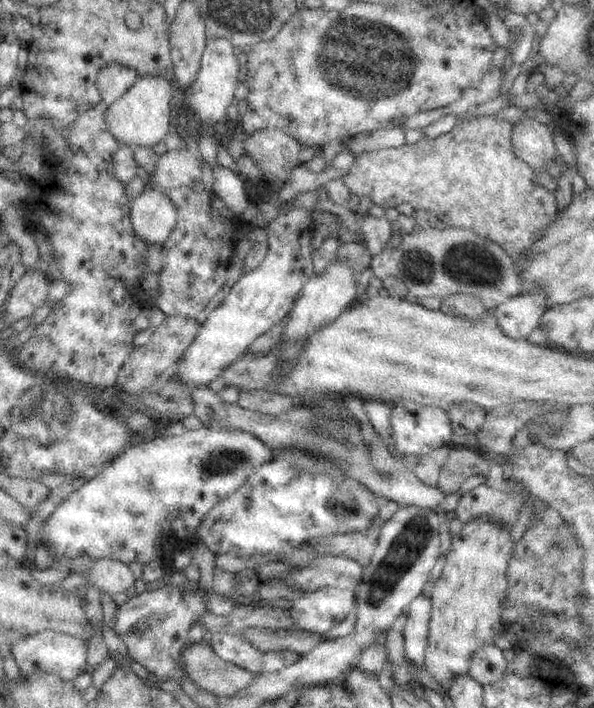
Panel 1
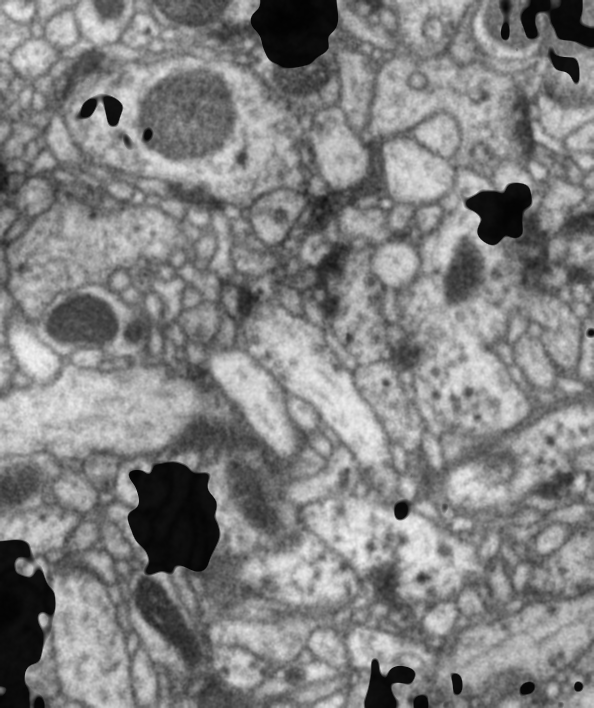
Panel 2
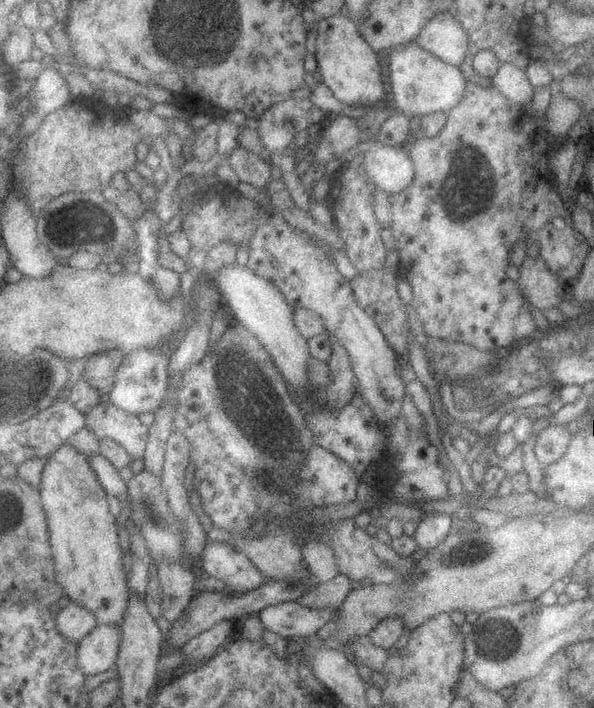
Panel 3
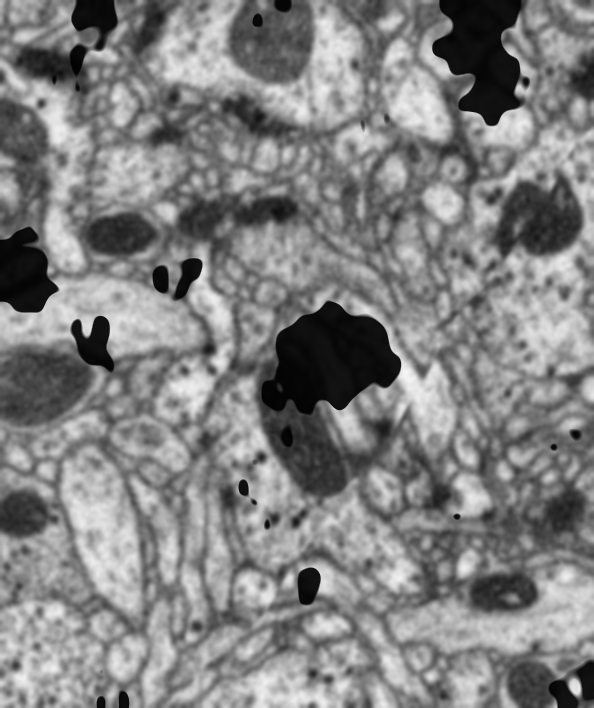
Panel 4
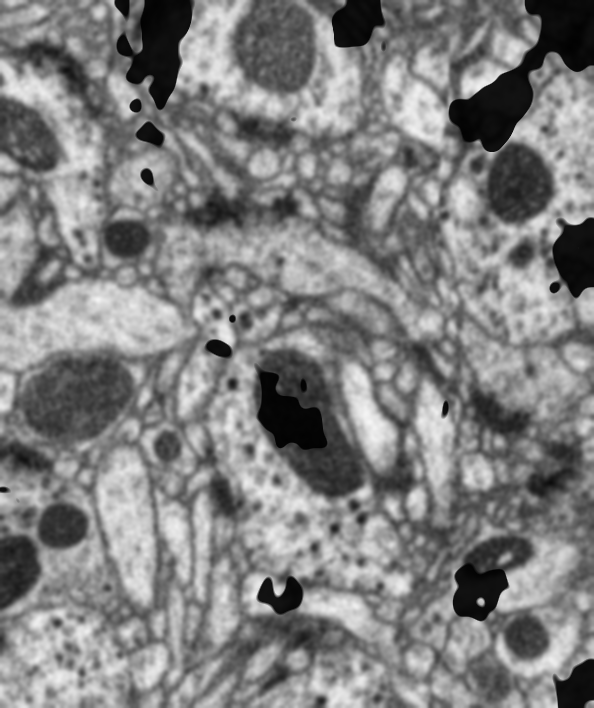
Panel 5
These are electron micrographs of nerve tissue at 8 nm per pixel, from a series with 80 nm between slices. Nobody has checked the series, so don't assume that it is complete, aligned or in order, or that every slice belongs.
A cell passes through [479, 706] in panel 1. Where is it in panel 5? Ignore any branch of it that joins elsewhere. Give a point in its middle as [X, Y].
[147, 667]

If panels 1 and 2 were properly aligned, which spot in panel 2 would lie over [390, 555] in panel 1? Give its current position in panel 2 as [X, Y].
[176, 616]

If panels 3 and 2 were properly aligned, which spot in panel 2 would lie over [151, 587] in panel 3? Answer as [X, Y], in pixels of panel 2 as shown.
[156, 682]

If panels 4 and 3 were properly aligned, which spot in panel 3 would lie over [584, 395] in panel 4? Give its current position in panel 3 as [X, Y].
[529, 363]

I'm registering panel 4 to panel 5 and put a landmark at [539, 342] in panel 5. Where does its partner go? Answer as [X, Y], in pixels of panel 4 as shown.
[553, 373]

